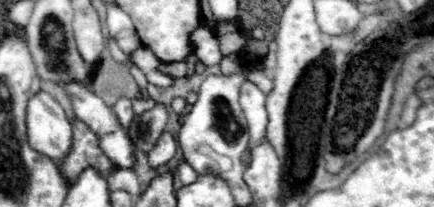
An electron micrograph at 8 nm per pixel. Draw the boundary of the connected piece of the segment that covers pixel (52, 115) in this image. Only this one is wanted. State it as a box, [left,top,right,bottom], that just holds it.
[26,90,70,162]

